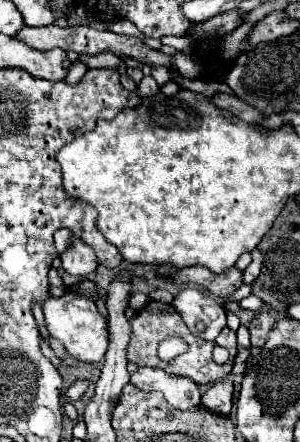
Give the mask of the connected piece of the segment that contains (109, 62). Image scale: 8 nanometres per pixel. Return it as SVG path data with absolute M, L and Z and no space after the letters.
M104 51L104 53L100 53L100 55L80 55L78 57L78 61L82 61L88 69L94 69L94 67L118 67L122 61L114 55L114 53L110 53L110 51Z

